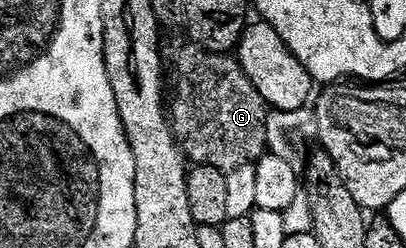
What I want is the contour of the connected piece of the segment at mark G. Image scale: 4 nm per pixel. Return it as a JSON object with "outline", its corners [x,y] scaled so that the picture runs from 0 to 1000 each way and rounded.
{"outline":[[[466,185],[468,194],[448,194],[438,210],[438,230],[429,242],[429,294],[414,306],[414,480],[419,488],[419,520],[429,532],[429,556],[438,573],[438,593],[448,605],[448,625],[470,665],[500,661],[502,669],[522,669],[532,685],[564,702],[571,685],[581,685],[603,661],[626,661],[658,625],[660,601],[655,585],[653,500],[660,456],[660,423],[640,395],[640,379],[631,363],[631,347],[621,347],[621,331],[596,278],[596,262],[586,254],[574,222],[549,218],[542,210],[510,210],[507,198],[485,185]]]}

